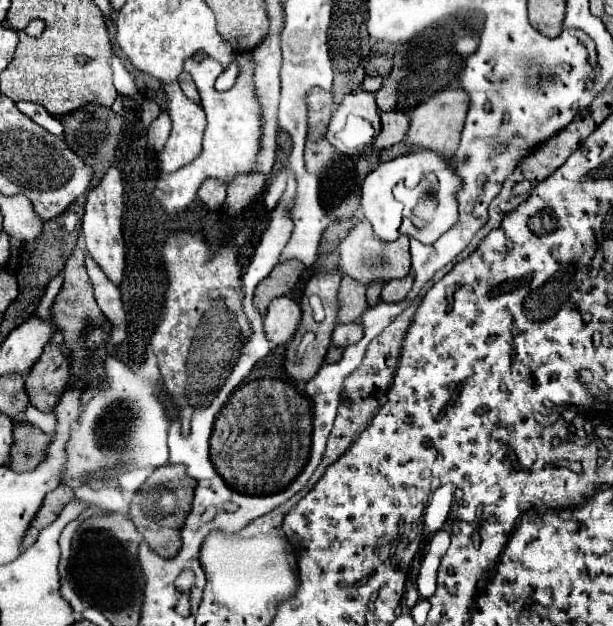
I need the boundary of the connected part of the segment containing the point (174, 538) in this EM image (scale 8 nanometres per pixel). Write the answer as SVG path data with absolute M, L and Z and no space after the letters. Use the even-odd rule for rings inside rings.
M166 464L152 472L152 476L142 484L142 488L136 494L136 500L130 506L132 522L136 522L140 534L144 534L144 540L162 558L176 556L182 546L180 530L184 526L184 520L186 520L190 508L192 508L196 484L198 482L186 474L184 464L176 464L176 466ZM144 490L146 490L146 496L144 496Z

